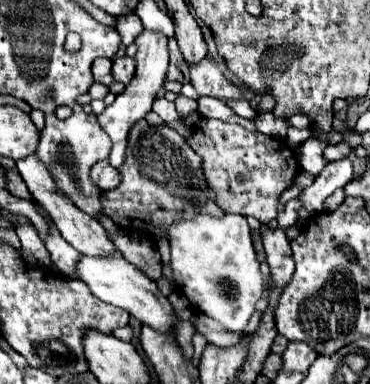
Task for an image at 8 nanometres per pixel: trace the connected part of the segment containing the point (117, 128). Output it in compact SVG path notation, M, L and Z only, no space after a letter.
M144 29L138 37L136 37L136 75L134 79L126 85L124 93L116 95L116 101L106 107L100 115L98 115L98 123L102 125L102 129L110 135L112 139L112 153L110 153L110 163L114 167L120 167L124 163L124 153L126 153L126 143L128 143L128 129L134 125L136 119L144 117L154 103L156 93L160 91L160 87L164 85L164 77L168 71L168 37L160 31L148 31Z

